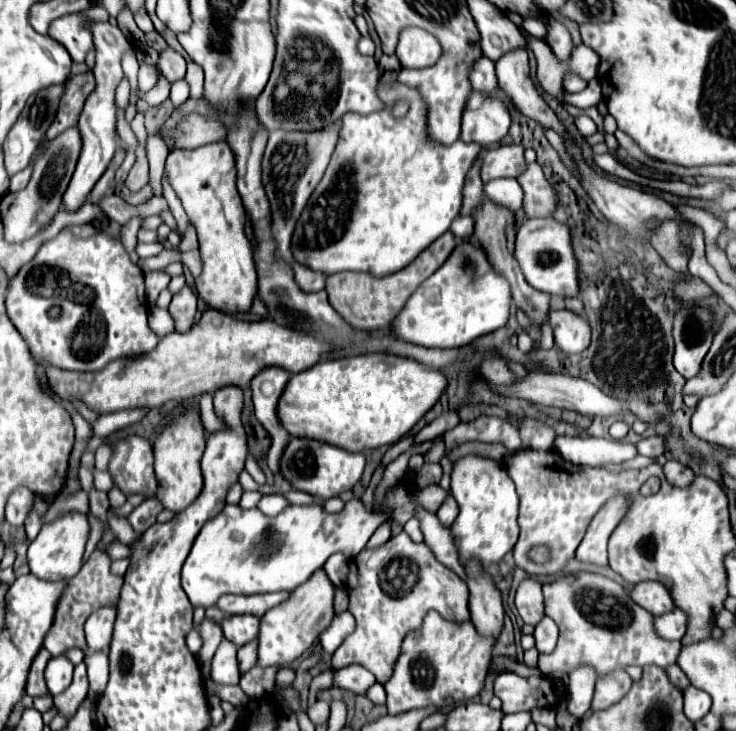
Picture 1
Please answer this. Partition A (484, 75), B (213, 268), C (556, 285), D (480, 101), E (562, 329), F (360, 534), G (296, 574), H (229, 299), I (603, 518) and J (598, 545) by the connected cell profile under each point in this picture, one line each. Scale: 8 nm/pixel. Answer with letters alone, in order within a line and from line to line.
A
B H
C
D
E
F G
I J

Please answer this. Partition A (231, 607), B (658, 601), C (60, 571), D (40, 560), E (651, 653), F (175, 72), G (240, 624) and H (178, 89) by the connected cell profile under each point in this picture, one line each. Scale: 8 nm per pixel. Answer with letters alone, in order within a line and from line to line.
A
B
C D
E
F
G
H

